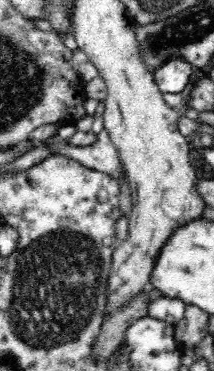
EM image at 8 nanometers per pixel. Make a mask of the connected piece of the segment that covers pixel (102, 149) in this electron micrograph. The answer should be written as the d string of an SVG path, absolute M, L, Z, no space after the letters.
M103 128L95 134L96 140L87 146L67 146L56 136L49 138L54 143L54 154L62 153L89 169L110 175L116 180L127 180L124 164L119 157L108 131Z

